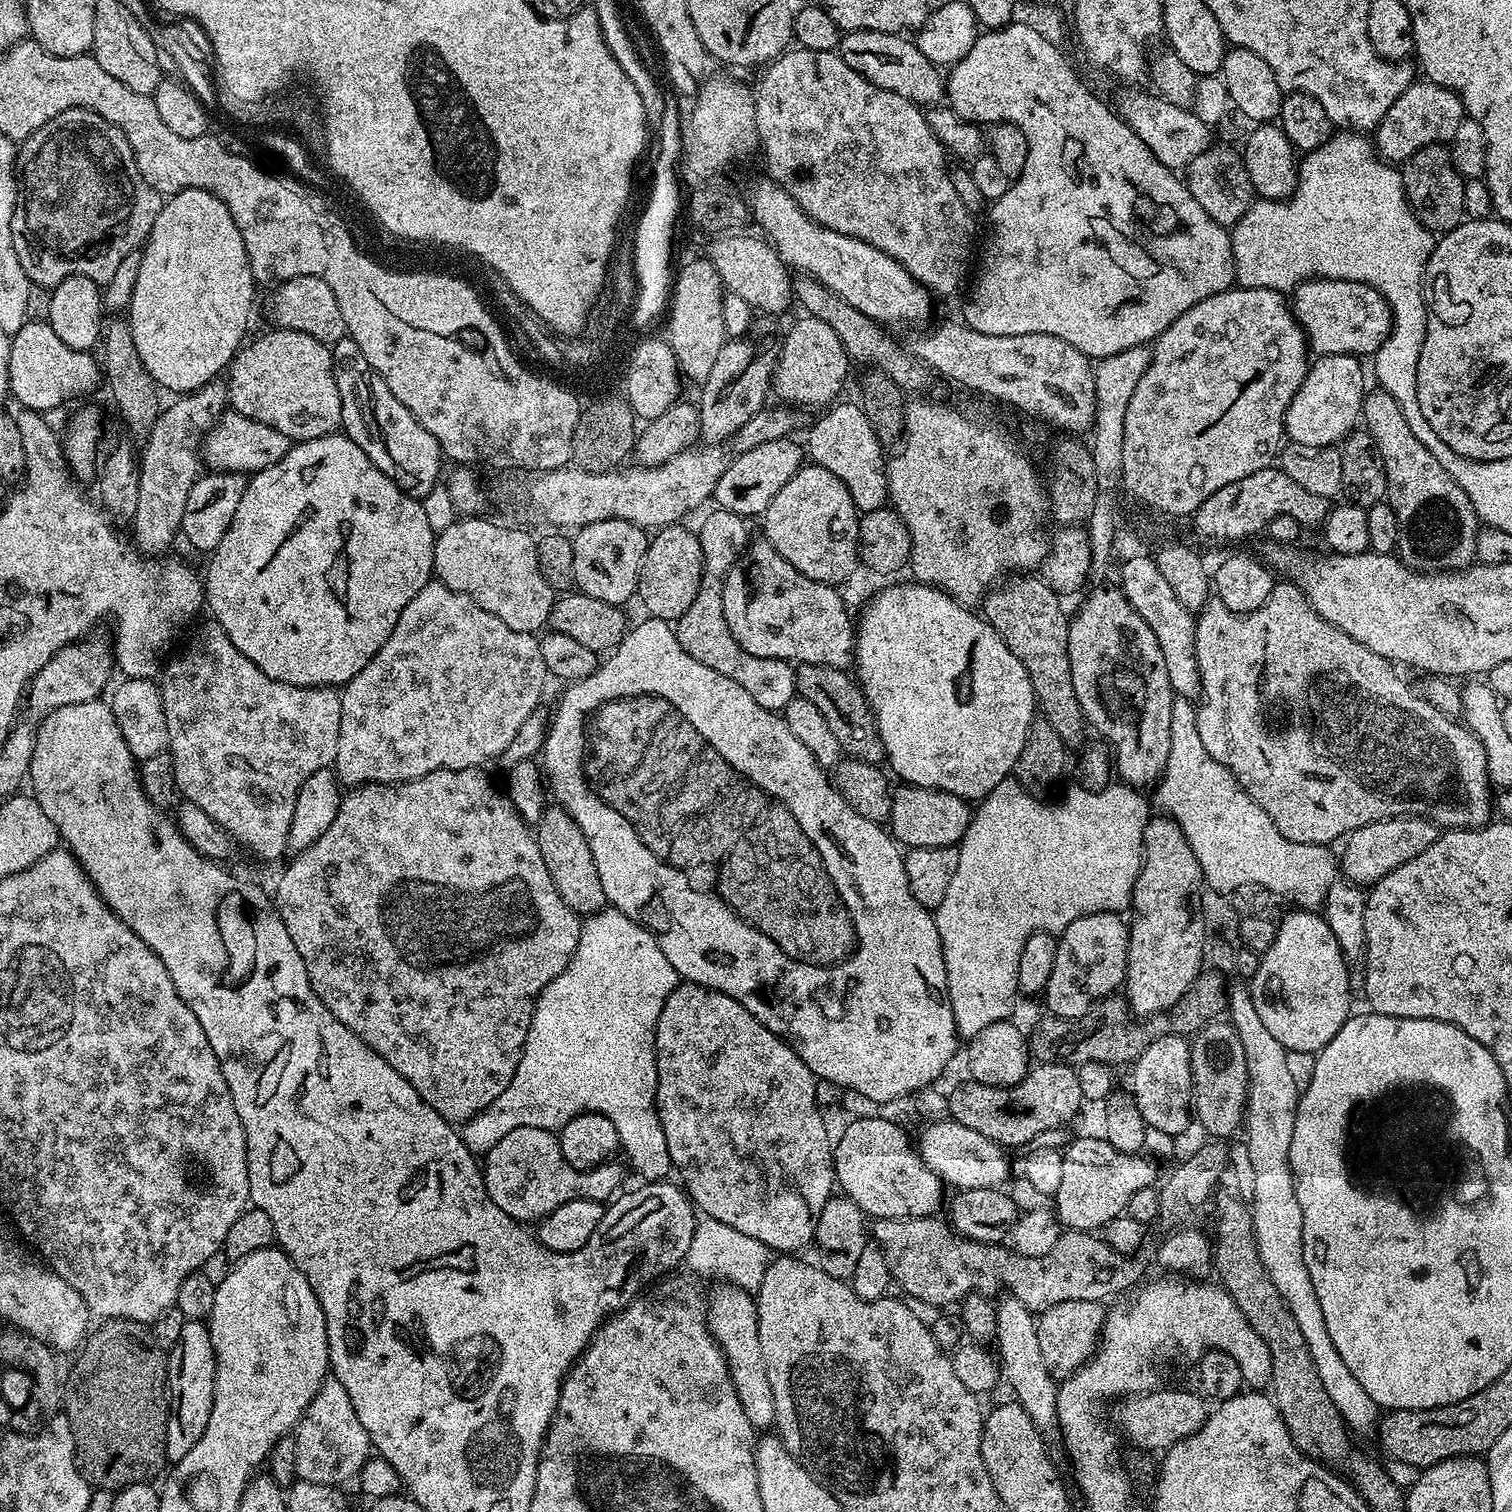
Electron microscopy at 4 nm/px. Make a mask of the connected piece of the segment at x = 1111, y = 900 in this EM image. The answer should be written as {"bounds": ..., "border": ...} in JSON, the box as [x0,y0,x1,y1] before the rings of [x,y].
{"bounds":[934,778,1150,1037],"border":[[[1009,778],[1002,781],[990,795],[979,801],[978,807],[973,811],[972,822],[958,845],[960,849],[958,870],[954,870],[954,879],[946,889],[946,898],[942,898],[940,905],[934,909],[938,938],[942,938],[948,997],[950,1006],[954,1010],[957,1037],[977,1036],[982,1034],[982,1030],[986,1030],[986,1026],[994,1026],[994,1022],[1007,1020],[1013,1015],[1012,1007],[1016,1004],[1016,996],[1018,997],[1018,958],[1022,958],[1022,946],[1026,946],[1026,938],[1030,938],[1030,934],[1039,932],[1059,934],[1066,930],[1066,926],[1070,926],[1070,922],[1086,914],[1123,913],[1131,905],[1134,882],[1140,873],[1140,857],[1144,855],[1144,828],[1150,819],[1145,793],[1123,782],[1109,783],[1108,787],[1100,789],[1099,792],[1092,792],[1083,786],[1075,787],[1070,789],[1057,804],[1047,804],[1047,799],[1032,795],[1015,779]]]}

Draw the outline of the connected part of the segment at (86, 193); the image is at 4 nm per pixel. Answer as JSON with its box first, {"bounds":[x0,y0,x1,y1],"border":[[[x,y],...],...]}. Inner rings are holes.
{"bounds":[10,110,165,290],"border":[[[62,110],[58,118],[50,118],[46,126],[34,130],[19,145],[18,160],[22,167],[18,172],[19,188],[10,231],[18,261],[31,283],[51,290],[68,276],[85,276],[101,286],[108,284],[122,258],[137,251],[148,239],[154,218],[158,218],[165,201],[142,178],[126,134],[94,114],[94,110]]]}

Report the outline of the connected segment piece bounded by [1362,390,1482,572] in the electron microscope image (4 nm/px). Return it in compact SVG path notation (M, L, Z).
M1382 390L1369 391L1364 397L1364 410L1362 413L1362 424L1369 434L1374 438L1378 446L1378 454L1382 454L1382 462L1388 479L1388 495L1386 502L1398 514L1398 546L1396 552L1398 558L1407 568L1416 572L1457 572L1459 568L1466 568L1476 560L1476 539L1482 527L1476 516L1474 506L1470 498L1466 498L1466 490L1442 470L1438 458L1414 438L1410 425L1402 415L1402 406L1390 398Z

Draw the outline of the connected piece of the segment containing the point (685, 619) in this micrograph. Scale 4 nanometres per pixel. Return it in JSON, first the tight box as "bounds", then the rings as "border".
{"bounds":[675,508,797,712],"border":[[[716,508],[701,522],[698,527],[704,569],[702,582],[698,590],[698,598],[694,598],[690,610],[675,621],[676,637],[694,658],[694,662],[702,662],[702,666],[710,666],[710,670],[718,670],[718,674],[726,674],[726,678],[738,682],[758,706],[771,712],[780,712],[797,695],[796,668],[787,660],[767,660],[754,654],[746,654],[738,642],[734,642],[734,634],[730,634],[730,626],[726,626],[726,614],[722,610],[722,594],[728,572],[744,555],[749,543],[748,528],[745,517],[734,514],[725,508]]]}

